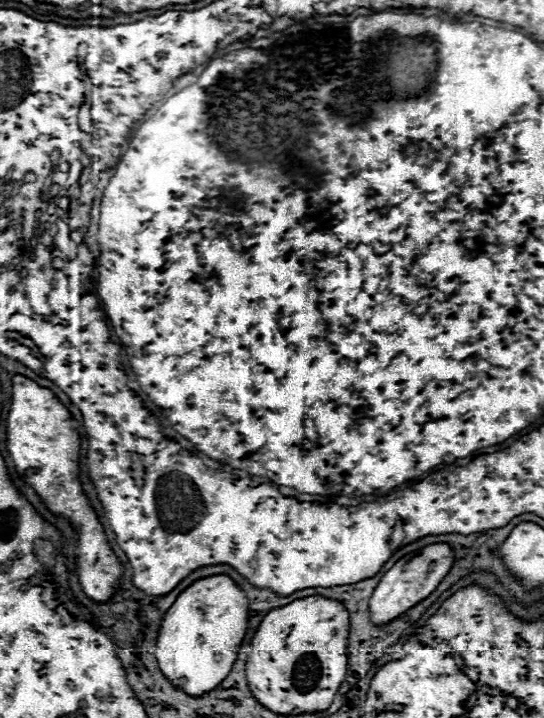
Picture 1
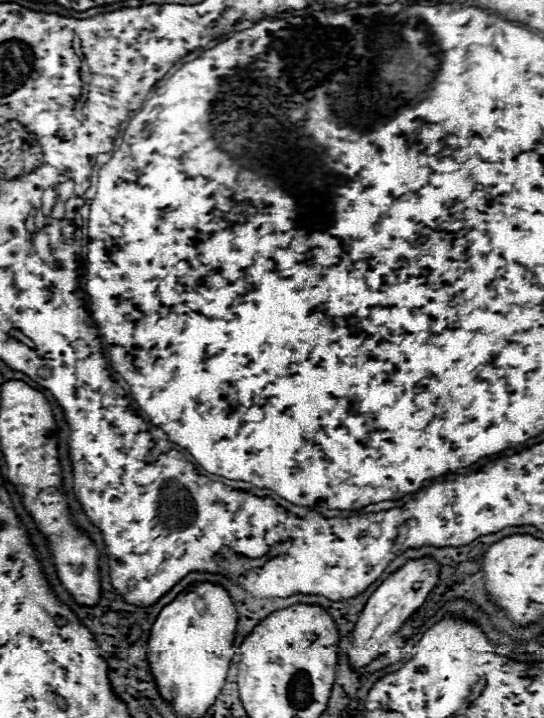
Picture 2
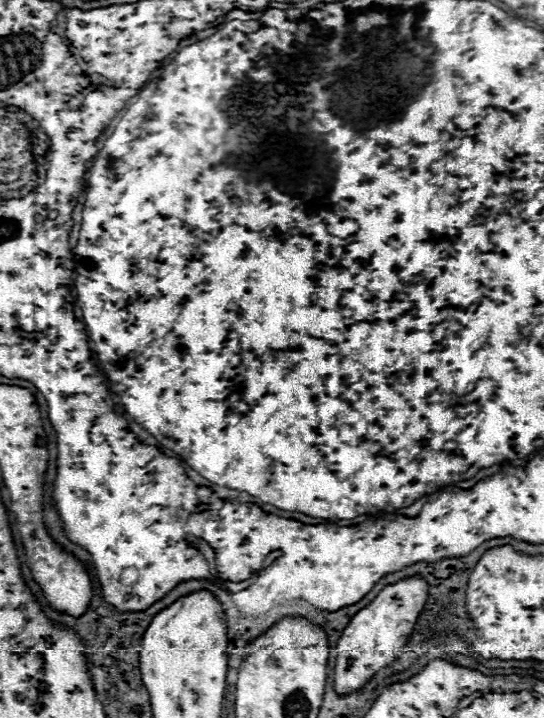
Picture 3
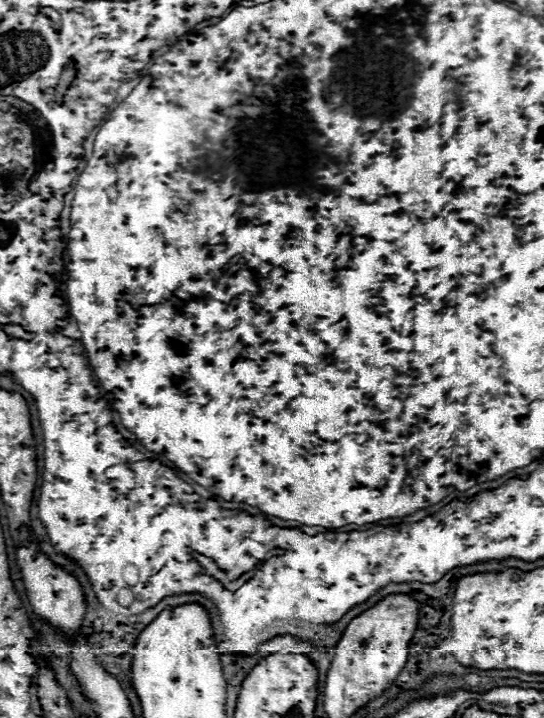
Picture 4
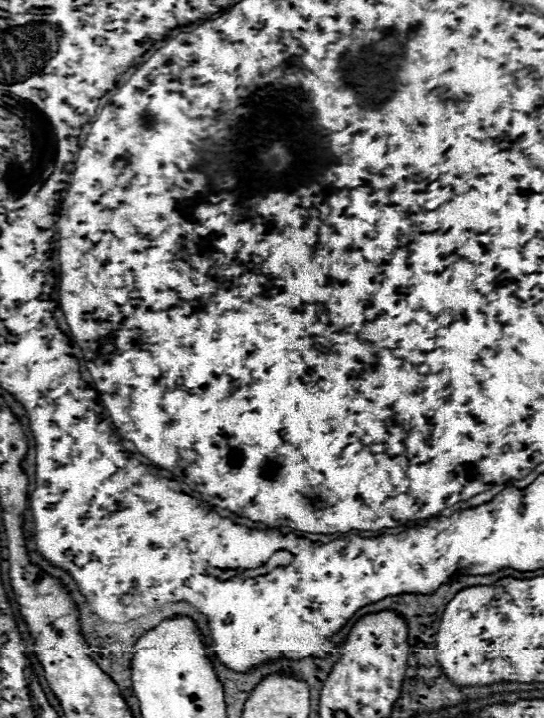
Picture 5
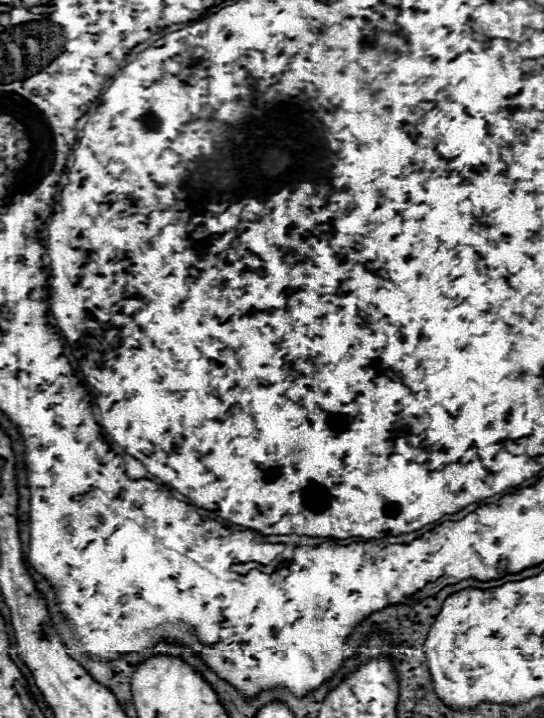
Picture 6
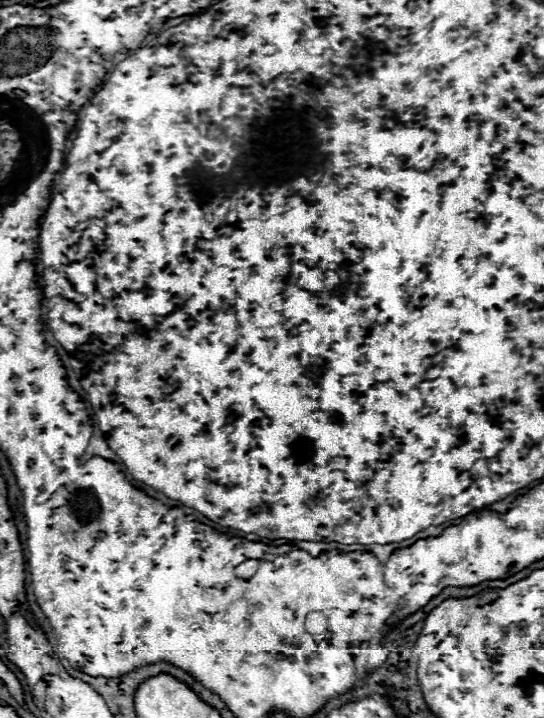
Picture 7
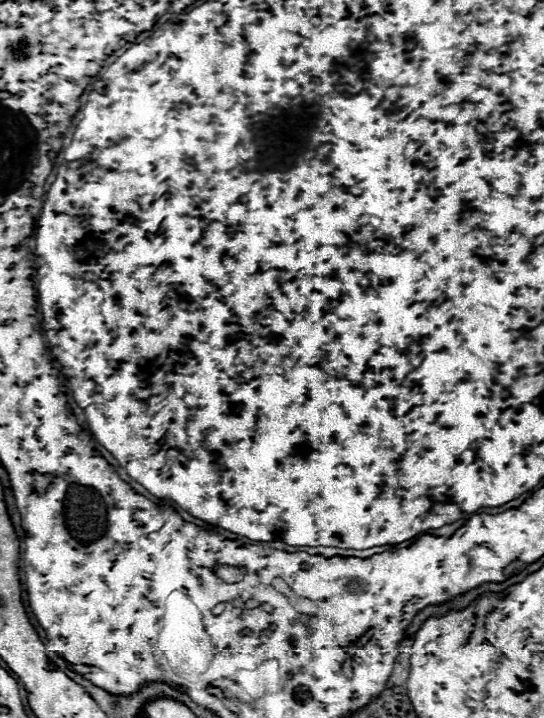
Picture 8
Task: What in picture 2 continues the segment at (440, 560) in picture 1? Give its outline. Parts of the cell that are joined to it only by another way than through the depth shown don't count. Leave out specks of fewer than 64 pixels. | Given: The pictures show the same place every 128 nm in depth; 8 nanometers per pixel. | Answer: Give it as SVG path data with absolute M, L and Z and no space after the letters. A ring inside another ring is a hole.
M420 558L406 562L398 572L390 574L376 592L368 598L364 610L358 616L356 628L354 628L354 640L352 650L348 652L348 662L352 670L362 670L372 660L376 660L382 652L386 652L386 646L390 638L402 628L402 624L426 602L430 590L438 584L438 564L432 558ZM370 644L370 646L362 646Z

